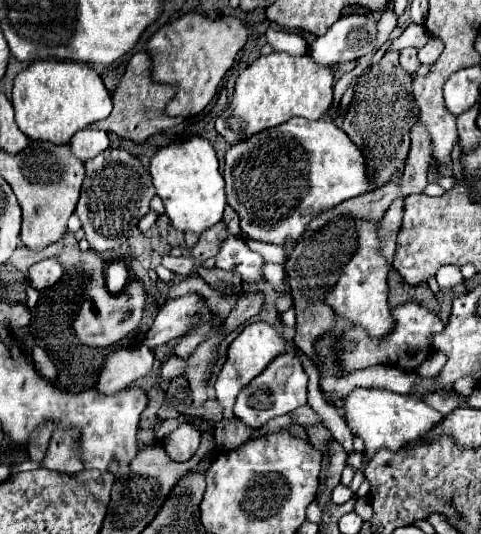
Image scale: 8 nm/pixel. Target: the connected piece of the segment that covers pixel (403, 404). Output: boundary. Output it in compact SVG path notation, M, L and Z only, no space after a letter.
M357 388L345 398L345 412L351 432L365 442L364 454L367 456L377 454L381 448L401 450L403 446L423 438L427 430L435 428L443 420L443 414L419 396L367 388Z

